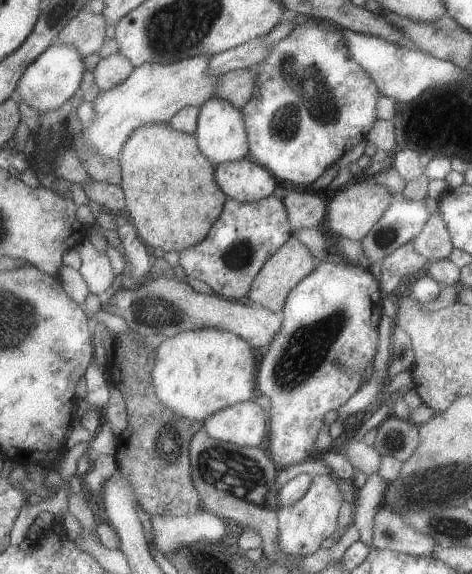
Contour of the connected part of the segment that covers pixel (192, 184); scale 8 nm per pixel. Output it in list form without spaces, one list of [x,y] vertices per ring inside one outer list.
[[[168,123],[137,126],[128,135],[116,158],[121,168],[121,183],[125,196],[124,213],[137,230],[148,250],[161,248],[164,252],[200,242],[222,210],[225,194],[214,178],[214,165],[200,152],[195,135],[174,130]]]

